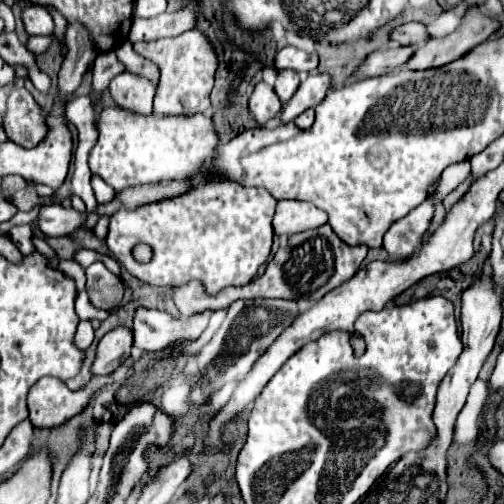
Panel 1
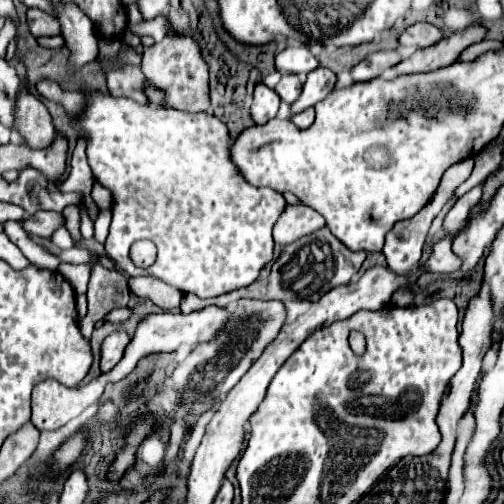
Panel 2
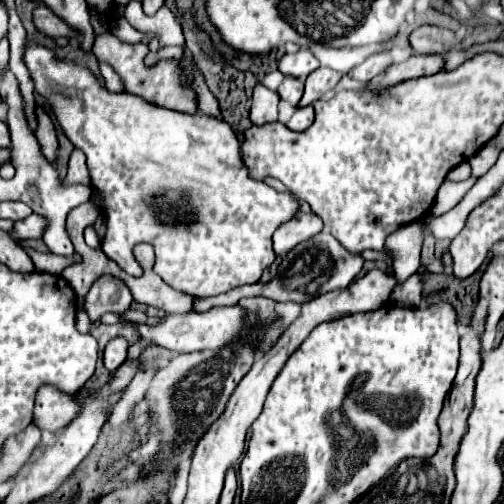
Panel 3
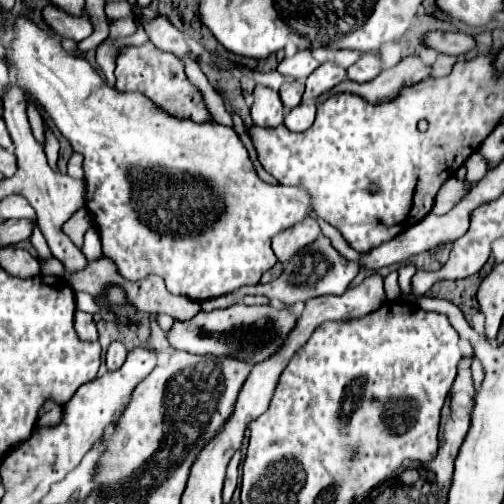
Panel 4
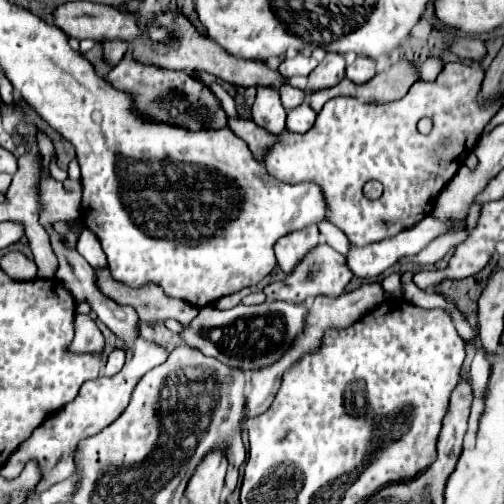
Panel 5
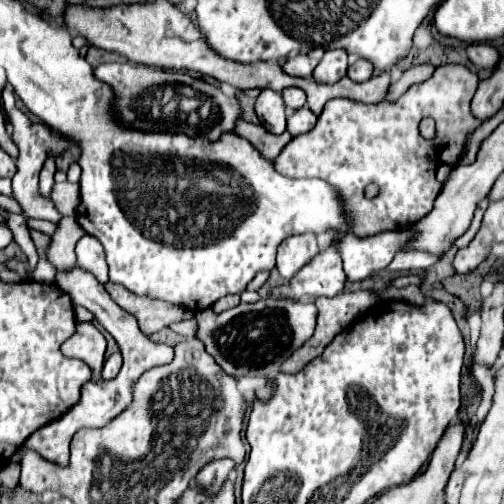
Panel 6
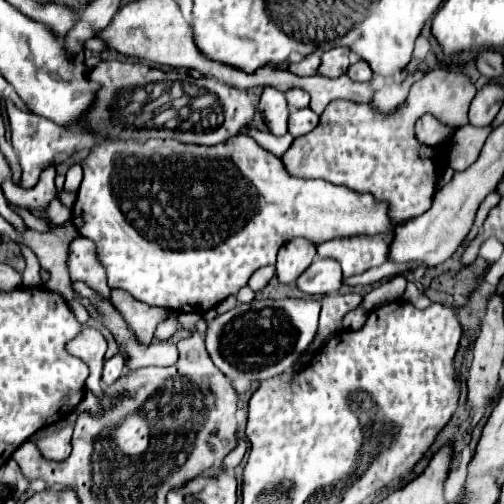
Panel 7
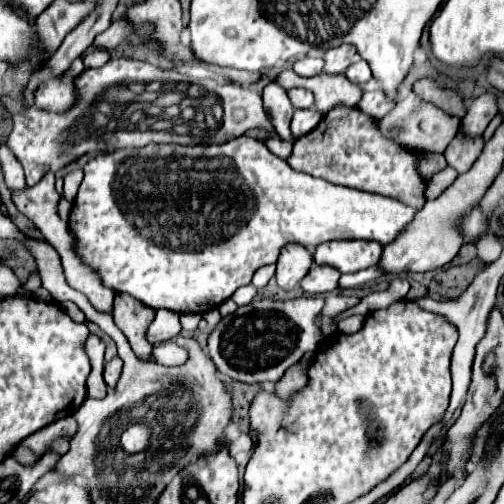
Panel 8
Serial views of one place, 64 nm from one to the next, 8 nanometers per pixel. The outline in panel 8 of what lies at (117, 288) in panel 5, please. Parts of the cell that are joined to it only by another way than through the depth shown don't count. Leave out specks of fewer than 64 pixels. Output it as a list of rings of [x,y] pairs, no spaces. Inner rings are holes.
[[[116,294],[114,298],[112,316],[138,358],[148,358],[152,352],[153,345],[146,340],[146,330],[155,314],[154,308],[146,308],[146,304],[136,302],[128,294]]]

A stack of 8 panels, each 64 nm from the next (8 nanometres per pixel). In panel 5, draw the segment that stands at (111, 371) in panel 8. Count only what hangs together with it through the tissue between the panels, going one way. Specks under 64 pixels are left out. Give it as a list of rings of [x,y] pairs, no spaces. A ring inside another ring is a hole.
[[[112,350],[110,356],[108,356],[108,364],[104,368],[104,374],[106,376],[116,374],[122,366],[124,366],[124,350]]]

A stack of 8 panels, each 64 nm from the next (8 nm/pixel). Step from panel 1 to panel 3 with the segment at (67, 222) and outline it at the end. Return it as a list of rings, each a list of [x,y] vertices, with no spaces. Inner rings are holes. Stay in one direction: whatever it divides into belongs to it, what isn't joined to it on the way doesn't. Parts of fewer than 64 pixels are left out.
[[[30,214],[28,218],[14,224],[14,236],[20,240],[26,238],[42,238],[44,230],[48,228],[48,220],[40,214]]]

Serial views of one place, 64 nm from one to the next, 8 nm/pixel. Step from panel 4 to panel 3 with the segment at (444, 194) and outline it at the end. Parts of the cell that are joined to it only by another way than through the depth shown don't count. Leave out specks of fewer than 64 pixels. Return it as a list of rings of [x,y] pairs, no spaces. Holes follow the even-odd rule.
[[[470,176],[470,178],[464,180],[464,182],[444,182],[444,184],[440,186],[440,190],[438,190],[438,196],[436,196],[434,216],[436,216],[436,214],[440,216],[440,214],[448,212],[450,208],[454,208],[454,206],[460,202],[460,198],[474,186],[476,180],[478,180],[478,178]]]

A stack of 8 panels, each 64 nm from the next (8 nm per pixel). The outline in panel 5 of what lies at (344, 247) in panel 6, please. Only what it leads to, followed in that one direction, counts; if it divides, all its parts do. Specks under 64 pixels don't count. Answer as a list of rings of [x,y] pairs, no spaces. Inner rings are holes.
[[[428,214],[424,220],[420,220],[416,226],[392,236],[392,238],[386,238],[386,240],[380,240],[376,244],[368,244],[364,248],[356,248],[352,246],[350,248],[350,254],[348,254],[348,268],[352,268],[354,276],[358,278],[376,278],[380,276],[386,268],[390,268],[392,264],[396,264],[400,258],[404,256],[416,256],[422,248],[426,248],[434,238],[442,236],[442,234],[458,234],[458,232],[464,232],[466,230],[466,220],[438,220],[434,214]]]

